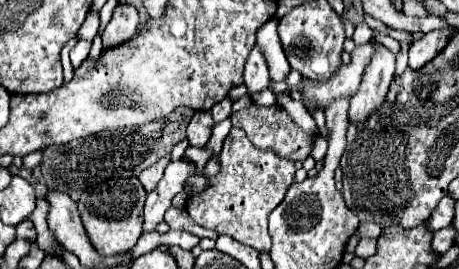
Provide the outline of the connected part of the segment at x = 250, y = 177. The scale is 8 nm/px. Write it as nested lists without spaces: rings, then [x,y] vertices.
[[[232,128],[224,140],[220,164],[222,170],[216,178],[210,178],[210,188],[188,198],[186,210],[190,218],[198,226],[216,230],[218,234],[228,234],[246,246],[268,252],[272,246],[272,238],[266,234],[268,214],[278,206],[288,188],[294,184],[294,162],[278,156],[272,150],[256,148],[242,130]]]

